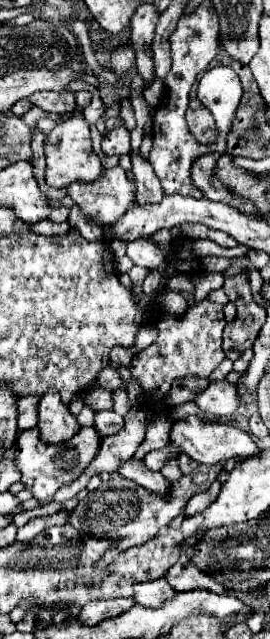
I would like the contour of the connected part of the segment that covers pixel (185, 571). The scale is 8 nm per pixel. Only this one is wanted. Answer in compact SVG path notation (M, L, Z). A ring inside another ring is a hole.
M192 561L188 563L176 563L168 569L166 581L176 591L194 591L194 589L206 589L214 593L226 593L226 587L216 583L210 575L206 575L202 569L198 569Z

